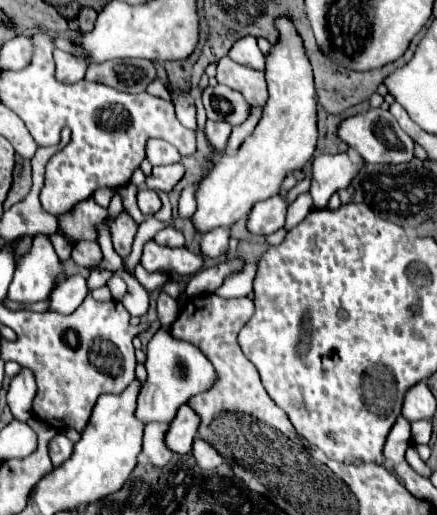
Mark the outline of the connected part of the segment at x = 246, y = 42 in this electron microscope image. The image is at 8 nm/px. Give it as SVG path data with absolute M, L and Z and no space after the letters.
M244 36L242 40L236 40L236 44L230 48L228 56L242 66L264 70L264 54L260 52L254 36Z

